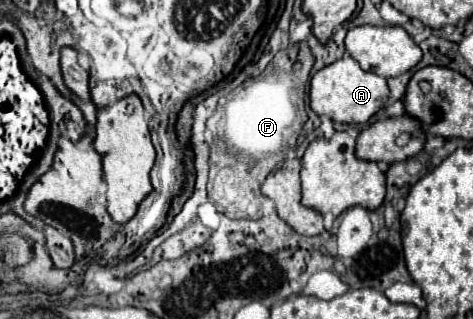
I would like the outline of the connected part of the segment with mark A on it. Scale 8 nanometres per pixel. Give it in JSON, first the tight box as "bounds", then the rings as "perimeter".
{"bounds":[310,53,388,125],"perimeter":[[[348,53],[342,59],[334,61],[332,65],[326,65],[326,69],[316,71],[314,77],[310,79],[310,109],[320,117],[322,115],[330,117],[334,123],[342,125],[368,123],[368,119],[384,105],[386,99],[388,99],[386,79],[376,73],[362,71]]]}

